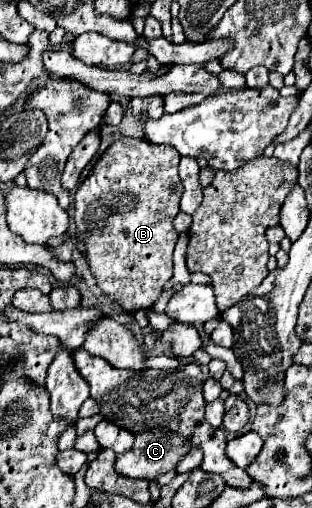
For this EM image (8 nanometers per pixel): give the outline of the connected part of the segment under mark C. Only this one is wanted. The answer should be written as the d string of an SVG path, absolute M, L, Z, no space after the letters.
M151 429L151 431L135 433L133 447L115 457L115 471L123 477L151 481L151 479L175 469L177 463L189 453L189 449L191 449L191 443L185 437L181 437L179 433L171 433L169 429Z

